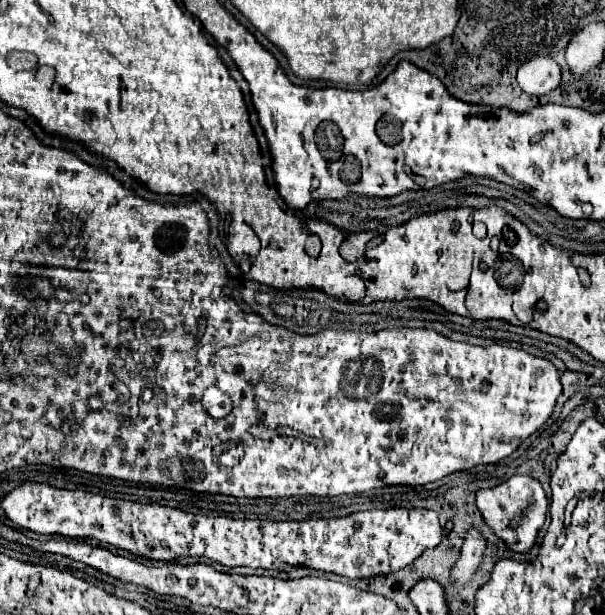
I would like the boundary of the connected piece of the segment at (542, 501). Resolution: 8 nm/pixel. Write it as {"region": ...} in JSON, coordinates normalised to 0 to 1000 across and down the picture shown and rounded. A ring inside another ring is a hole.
{"region":[[[846,774],[836,784],[810,797],[787,800],[787,823],[797,833],[800,846],[817,859],[817,865],[853,898],[873,898],[883,881],[893,855],[902,846],[906,813],[893,784],[876,774]]]}

